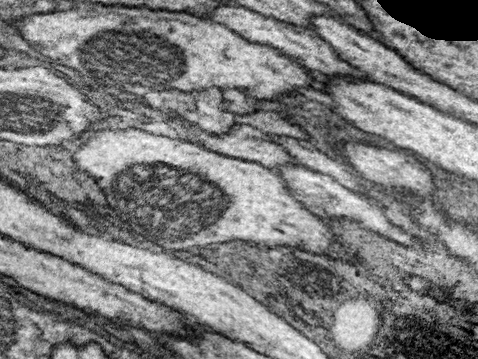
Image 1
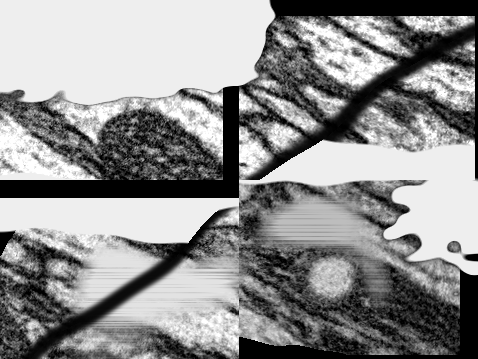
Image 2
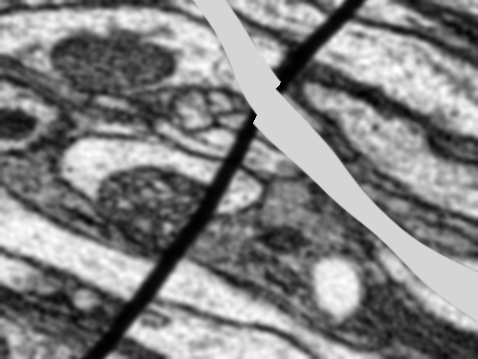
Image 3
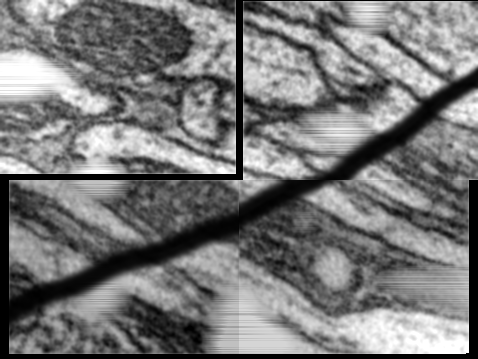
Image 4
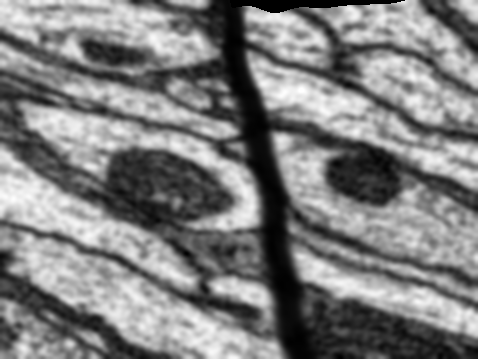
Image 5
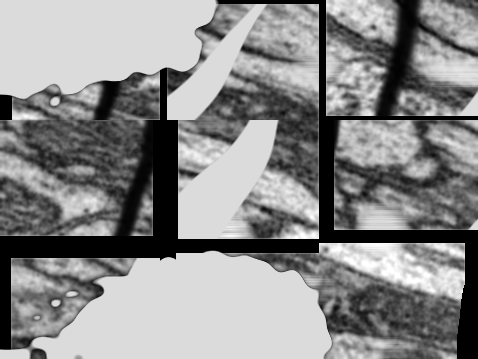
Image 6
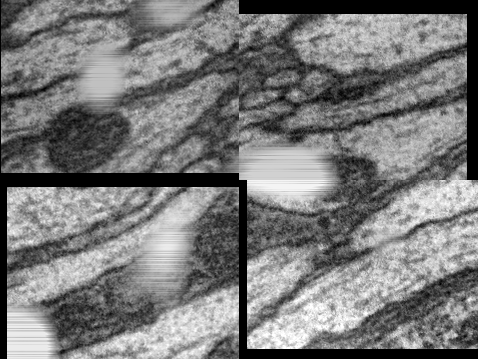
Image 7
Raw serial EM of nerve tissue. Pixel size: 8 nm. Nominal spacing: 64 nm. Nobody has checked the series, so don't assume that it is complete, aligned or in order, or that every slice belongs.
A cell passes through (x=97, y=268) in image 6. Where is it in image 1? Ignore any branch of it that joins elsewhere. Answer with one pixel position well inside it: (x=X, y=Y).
(x=242, y=141)

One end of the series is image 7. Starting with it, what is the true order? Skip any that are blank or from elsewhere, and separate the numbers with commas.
7, 5, 2, 3, 1, 4, 6

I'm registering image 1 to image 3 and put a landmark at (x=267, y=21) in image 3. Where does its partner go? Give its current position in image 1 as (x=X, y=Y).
(x=255, y=38)

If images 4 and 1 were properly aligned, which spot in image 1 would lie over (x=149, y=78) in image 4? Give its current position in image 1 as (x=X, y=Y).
(x=166, y=94)

